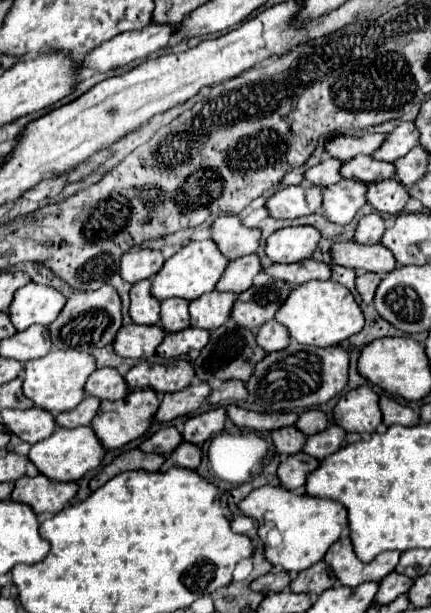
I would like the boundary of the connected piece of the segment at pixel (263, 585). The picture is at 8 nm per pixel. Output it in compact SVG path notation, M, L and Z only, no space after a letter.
M282 570L282 572L270 572L270 574L266 574L266 576L260 576L258 580L254 580L254 582L250 584L250 588L252 588L252 590L258 590L258 592L274 594L274 592L286 590L286 588L290 586L290 582L292 582L290 574L288 574L286 570Z

